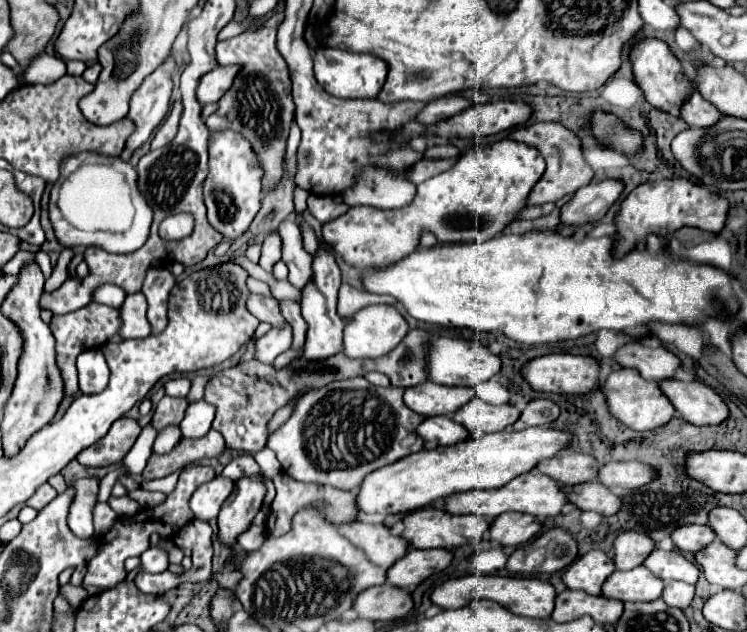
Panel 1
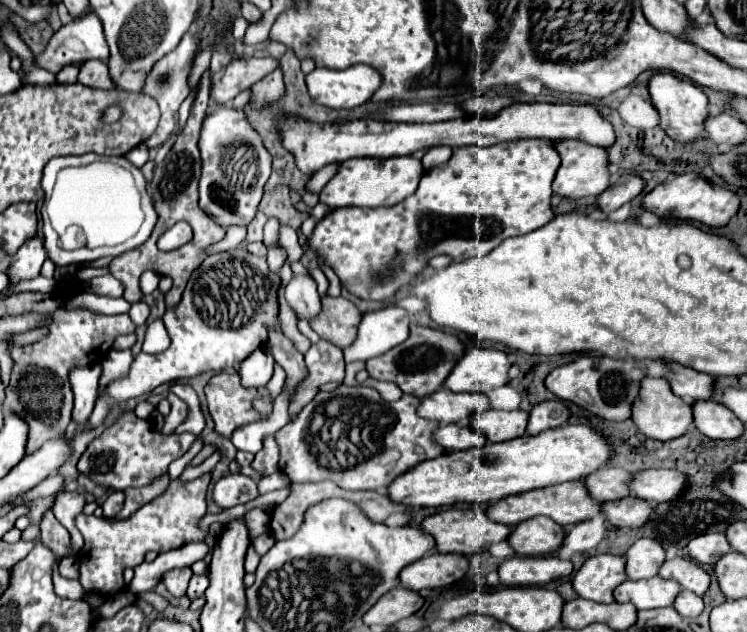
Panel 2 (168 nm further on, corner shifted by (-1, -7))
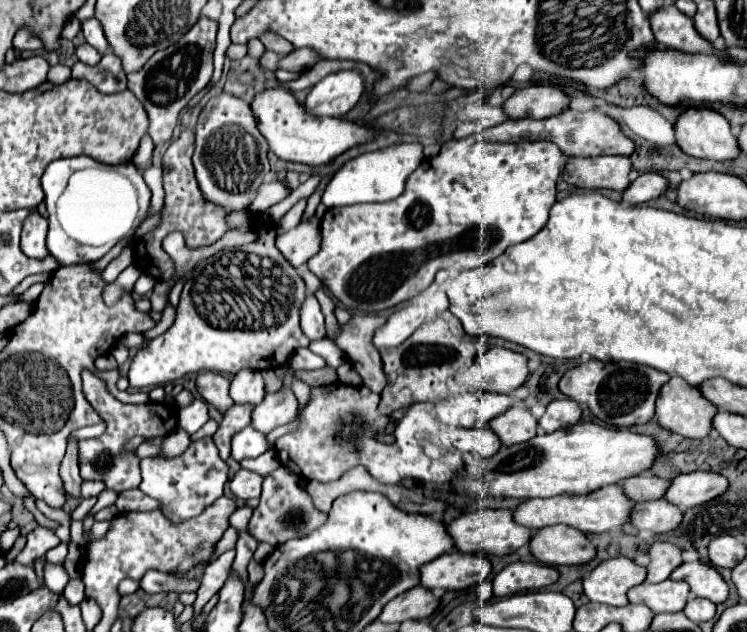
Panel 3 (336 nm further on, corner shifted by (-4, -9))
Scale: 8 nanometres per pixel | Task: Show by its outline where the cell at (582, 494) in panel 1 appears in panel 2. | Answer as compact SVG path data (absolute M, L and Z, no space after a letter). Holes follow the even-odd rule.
M632 496L620 498L616 502L602 502L600 508L614 528L642 526L652 514L652 506L648 502Z

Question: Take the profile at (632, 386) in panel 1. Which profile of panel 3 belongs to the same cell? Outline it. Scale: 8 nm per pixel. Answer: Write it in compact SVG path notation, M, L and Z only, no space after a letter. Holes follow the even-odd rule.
M675 376L659 392L655 422L675 434L685 436L685 438L705 438L713 430L715 412L717 412L717 408L707 398L703 398L697 388L689 386L683 378Z

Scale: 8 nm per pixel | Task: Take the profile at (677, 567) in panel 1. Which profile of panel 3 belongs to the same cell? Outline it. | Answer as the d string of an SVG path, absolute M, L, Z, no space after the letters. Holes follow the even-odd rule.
M685 562L673 570L671 580L683 580L691 586L691 592L701 598L709 598L715 604L723 604L729 598L729 586L721 578L715 566L703 562Z

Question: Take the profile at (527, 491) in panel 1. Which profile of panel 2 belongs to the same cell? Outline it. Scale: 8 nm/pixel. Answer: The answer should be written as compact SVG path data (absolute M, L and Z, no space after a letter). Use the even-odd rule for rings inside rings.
M576 480L576 482L562 482L560 486L548 486L548 488L530 490L530 492L524 492L524 494L502 498L502 500L490 504L486 508L486 514L494 522L502 522L506 526L516 526L518 522L524 522L524 520L528 520L532 516L540 516L540 514L552 518L560 526L566 526L566 524L576 524L576 522L594 518L596 514L600 514L600 504L594 502L588 496L584 484L580 480Z

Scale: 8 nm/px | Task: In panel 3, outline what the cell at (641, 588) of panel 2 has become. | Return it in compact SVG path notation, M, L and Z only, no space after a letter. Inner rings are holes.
M665 580L659 584L639 584L629 590L629 602L645 604L653 610L653 614L663 612L681 612L689 600L689 584Z

